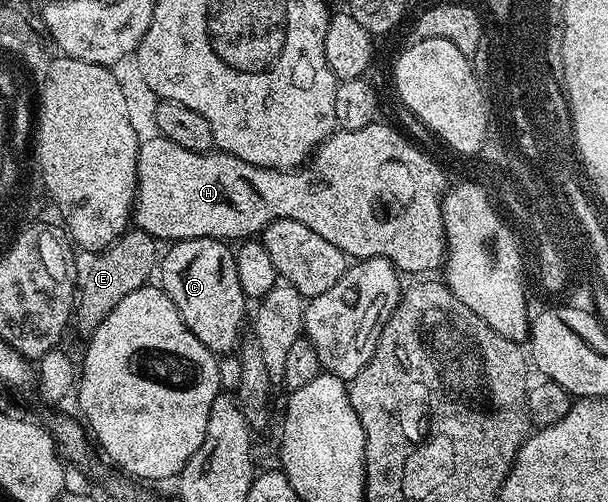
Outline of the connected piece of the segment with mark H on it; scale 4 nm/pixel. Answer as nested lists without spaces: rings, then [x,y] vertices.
[[[382,120],[371,122],[367,127],[354,129],[352,131],[336,129],[335,133],[316,148],[314,154],[301,166],[296,166],[293,170],[274,170],[273,168],[261,168],[257,164],[249,164],[245,160],[237,160],[237,156],[222,152],[193,152],[187,148],[181,148],[180,144],[162,136],[155,138],[144,137],[139,143],[139,155],[137,156],[137,188],[135,189],[135,208],[133,211],[133,222],[140,230],[151,235],[156,240],[167,238],[171,242],[180,242],[190,238],[218,238],[220,240],[247,240],[252,236],[262,235],[263,230],[270,222],[277,220],[297,220],[305,224],[305,228],[313,228],[317,236],[329,240],[329,244],[337,244],[343,253],[351,260],[362,260],[365,258],[384,258],[395,266],[396,270],[407,274],[419,274],[415,276],[427,276],[430,270],[435,270],[444,265],[447,253],[447,238],[443,235],[443,195],[449,189],[446,177],[440,177],[444,167],[439,162],[431,162],[431,158],[426,154],[425,149],[420,148],[406,133],[394,130],[391,126],[386,126]]]

